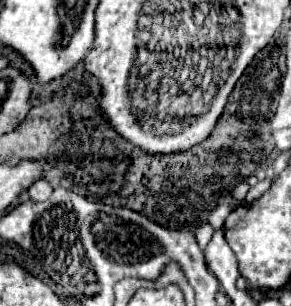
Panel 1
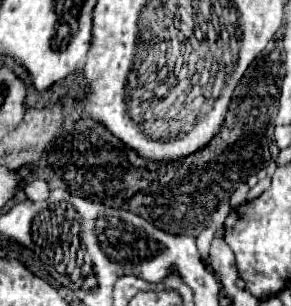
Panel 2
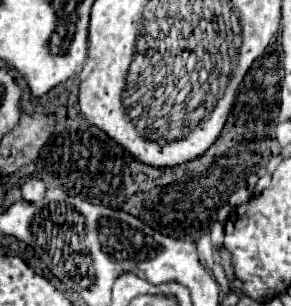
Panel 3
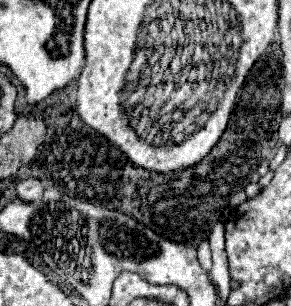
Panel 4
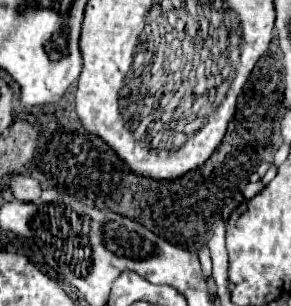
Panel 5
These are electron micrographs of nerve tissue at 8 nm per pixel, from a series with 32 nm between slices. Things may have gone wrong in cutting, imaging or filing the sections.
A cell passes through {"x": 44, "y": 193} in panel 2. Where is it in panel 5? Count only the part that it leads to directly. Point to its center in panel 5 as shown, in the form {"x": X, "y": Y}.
{"x": 26, "y": 189}

